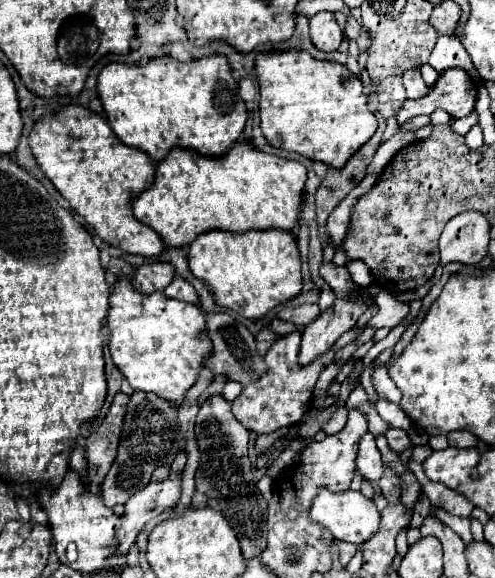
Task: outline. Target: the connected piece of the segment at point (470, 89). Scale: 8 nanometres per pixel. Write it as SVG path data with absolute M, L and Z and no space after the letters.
M447 69L425 97L406 99L397 116L399 124L418 115L430 115L435 109L447 111L453 119L461 119L475 109L477 87L463 69Z

